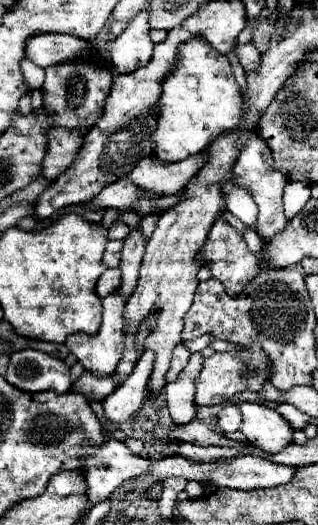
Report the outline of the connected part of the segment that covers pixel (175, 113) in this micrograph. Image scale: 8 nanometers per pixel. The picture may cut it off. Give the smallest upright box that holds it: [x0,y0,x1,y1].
[156,38,242,162]

